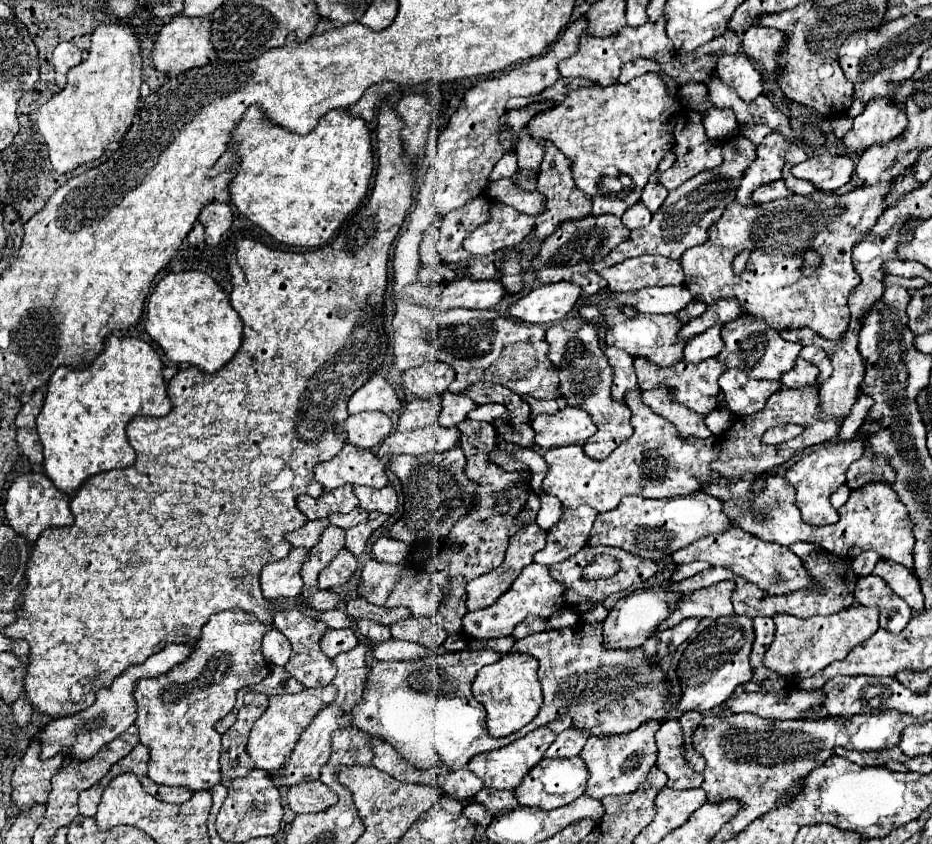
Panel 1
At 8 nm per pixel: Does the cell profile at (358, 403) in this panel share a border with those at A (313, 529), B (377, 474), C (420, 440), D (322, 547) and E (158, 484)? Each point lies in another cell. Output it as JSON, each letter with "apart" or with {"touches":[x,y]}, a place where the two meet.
{"A":"apart","B":"apart","C":"apart","D":"apart","E":{"touches":[355,391]}}

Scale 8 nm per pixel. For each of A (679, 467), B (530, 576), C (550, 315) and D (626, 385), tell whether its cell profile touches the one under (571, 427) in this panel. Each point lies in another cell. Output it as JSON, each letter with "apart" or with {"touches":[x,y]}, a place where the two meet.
{"A":{"touches":[565,445]},"B":"apart","C":"apart","D":"apart"}

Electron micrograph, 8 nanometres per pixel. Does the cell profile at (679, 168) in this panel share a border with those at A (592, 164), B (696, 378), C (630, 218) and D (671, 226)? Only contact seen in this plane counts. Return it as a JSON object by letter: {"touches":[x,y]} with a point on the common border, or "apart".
{"A":{"touches":[673,129]},"B":"apart","C":"apart","D":{"touches":[702,170]}}

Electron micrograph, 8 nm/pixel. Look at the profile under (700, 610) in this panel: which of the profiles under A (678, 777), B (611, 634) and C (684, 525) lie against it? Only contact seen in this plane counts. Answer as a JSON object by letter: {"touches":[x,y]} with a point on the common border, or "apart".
{"A":"apart","B":{"touches":[671,613]},"C":"apart"}

